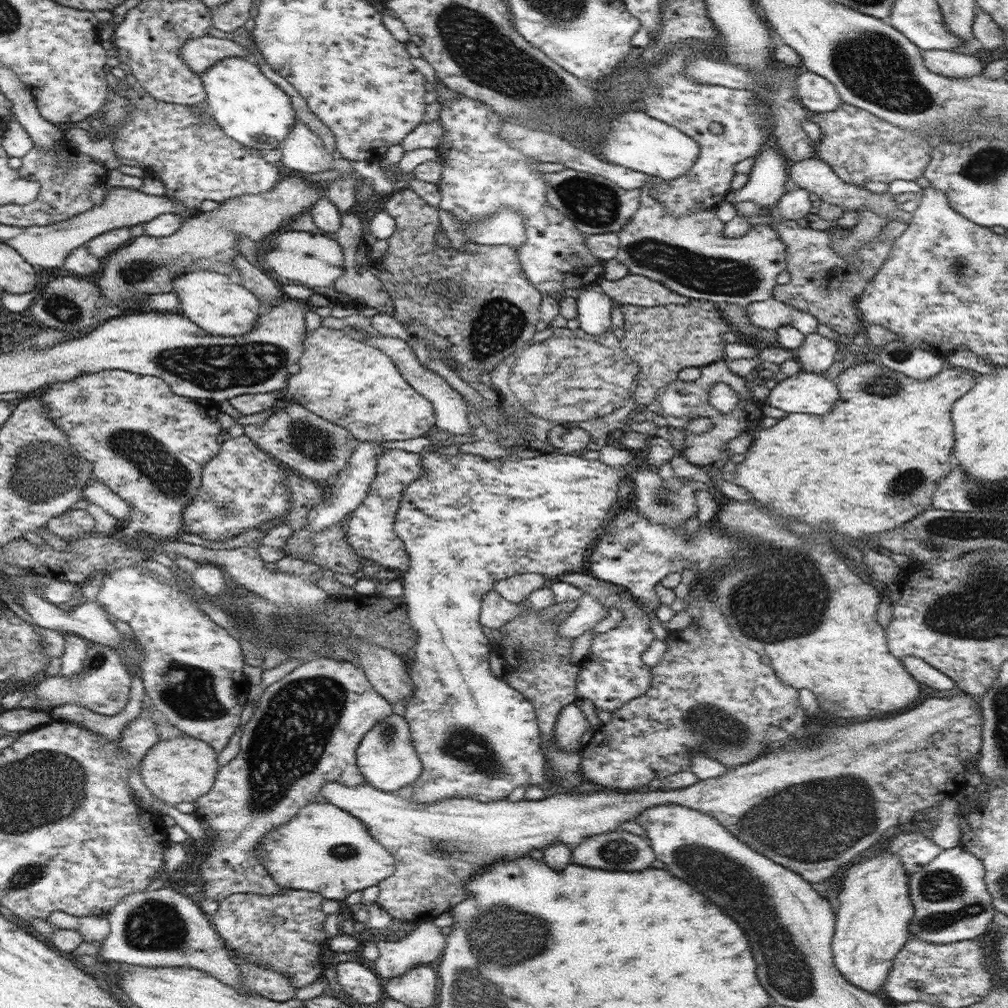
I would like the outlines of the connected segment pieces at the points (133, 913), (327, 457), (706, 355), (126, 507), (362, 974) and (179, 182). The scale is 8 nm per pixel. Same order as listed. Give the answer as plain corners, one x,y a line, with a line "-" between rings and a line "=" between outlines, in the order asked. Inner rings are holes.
172,886
153,891
132,892
128,896
124,896
122,900
110,912
106,914
110,923
110,934
106,940
103,940
99,951
99,959
112,965
142,965
147,967
186,967
207,972
210,976
214,976
236,988
236,992
244,994
249,992
248,985
244,985
242,981
242,971
238,969
238,965
232,959
232,950
220,937
220,933
214,929
214,923
208,913
202,910
202,907
188,896
182,896
=
290,399
288,403
286,408
272,413
261,426
244,425
243,434
265,453
277,458
282,464
295,468
312,481
324,481
334,473
340,474
353,452
348,446
352,434
346,428
334,424
332,420
320,418
310,412
296,400
=
692,299
690,304
667,304
642,307
620,304
621,324
625,334
620,340
623,354
637,362
635,402
649,405
657,393
668,383
675,381
683,368
703,367
726,356
726,341
722,333
731,330
720,314
718,303
=
95,477
90,478
86,488
82,490
82,494
84,499
97,504
110,516
114,516
118,530
128,524
128,516
130,516
132,507
103,482
98,481
=
360,962
338,963
336,973
344,993
356,999
358,1003
370,1005
380,1000
384,983
374,971
364,967
=
112,73
108,74
109,92
102,110
105,114
100,114
100,117
104,116
112,128
119,128
114,134
114,153
122,158
140,161
141,166
148,169
150,176
164,183
166,192
163,196
170,202
180,202
190,212
196,212
203,200
210,199
221,203
234,196
269,192
280,180
279,164
267,162
262,154
248,150
248,147
230,138
213,120
209,112
200,115
182,104
160,101
138,85
113,95
112,89
116,87
118,81
120,80
114,78

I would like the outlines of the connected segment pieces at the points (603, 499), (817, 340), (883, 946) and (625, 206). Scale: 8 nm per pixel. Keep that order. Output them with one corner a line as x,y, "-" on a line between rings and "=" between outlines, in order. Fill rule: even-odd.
439,430
430,436
432,440
430,452
422,452
422,467
424,476
412,480
404,490
400,506
395,516
395,532
404,542
405,550
409,555
408,570
401,574
404,586
403,600
408,605
408,619
418,640
416,640
416,659
409,661
411,665
410,679
412,679
412,698
406,704
405,719
410,728
412,746
422,762
422,772
412,784
413,797
417,804
433,804
448,797
470,797
482,803
508,797
509,794
522,784
525,786
538,785
545,782
550,775
548,756
542,743
537,716
533,704
515,688
512,688
503,677
496,677
490,667
491,642
482,631
479,614
482,600
496,585
497,580
504,580
514,575
536,573
544,575
548,581
554,581
562,574
581,572
588,563
588,553
591,543
600,535
603,521
615,507
618,498
618,483
627,477
622,467
610,467
600,459
588,460
582,454
564,454
562,452
542,452
533,458
502,462
501,459
486,459
482,456
460,452
456,456
449,456
439,452
440,447
445,447
443,440
449,437
449,432
=
812,332
797,348
797,360
802,364
804,372
822,374
834,364
839,345
836,340
824,337
818,332
=
881,849
874,857
848,867
838,894
831,942
834,964
850,984
880,994
894,958
912,938
908,929
914,916
909,876
896,854
=
565,167
565,169
560,172
545,173
544,176
545,182
549,184
546,199
552,203
552,206
556,207
560,212
570,218
570,220
574,221
576,227
585,235
606,234
608,232
617,233
630,221
632,213
636,212
640,206
640,197
643,189
624,189
618,186
616,182
598,174
590,174

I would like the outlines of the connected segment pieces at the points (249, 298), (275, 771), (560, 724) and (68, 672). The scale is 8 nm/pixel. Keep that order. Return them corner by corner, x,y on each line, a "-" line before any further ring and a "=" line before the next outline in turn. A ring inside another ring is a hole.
184,272
172,281
180,301
180,311
192,320
201,330
216,336
246,336
256,328
256,320
262,315
263,307
258,298
244,288
238,279
212,272
=
317,658
303,663
284,678
268,686
262,693
250,720
242,729
238,753
219,768
212,790
200,796
196,802
196,814
202,821
208,823
216,835
216,841
211,841
214,849
206,854
206,859
200,866
204,897
220,903
227,896
237,892
252,892
266,896
282,894
278,883
256,856
256,847
260,846
260,839
264,839
268,831
288,823
288,820
300,812
300,808
311,804
314,796
320,795
322,784
326,781
338,782
348,787
364,783
364,775
356,764
356,749
362,737
379,720
392,714
394,714
392,703
372,686
364,670
347,661
=
575,703
562,707
554,727
554,744
564,752
581,751
580,741
589,726
590,722
=
80,635
65,637
65,648
62,657
52,657
43,677
50,682
54,680
66,681
68,678
76,678
82,671
84,658
87,656
89,641

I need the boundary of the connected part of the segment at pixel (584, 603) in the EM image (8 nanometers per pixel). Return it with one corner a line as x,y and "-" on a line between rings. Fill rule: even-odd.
584,596
576,609
571,611
566,619
560,621
558,634
560,638
566,638
566,640
576,638
594,627
607,615
608,611
603,610
602,603
593,597

